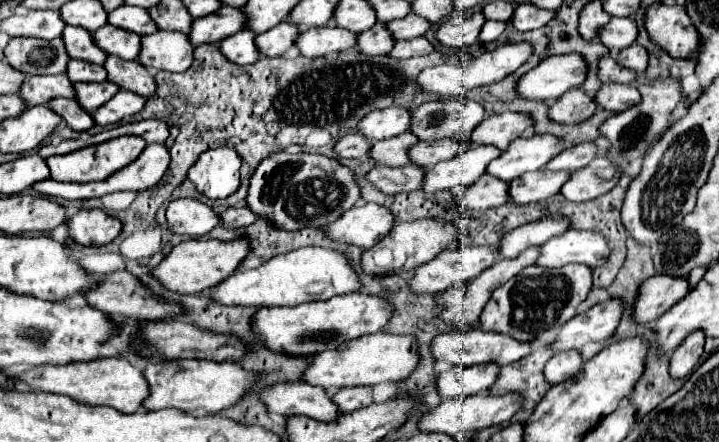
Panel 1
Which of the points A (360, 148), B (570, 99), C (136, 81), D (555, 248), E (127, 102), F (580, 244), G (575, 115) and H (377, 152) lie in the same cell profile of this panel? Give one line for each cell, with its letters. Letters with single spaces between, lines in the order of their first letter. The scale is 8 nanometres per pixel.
A
B G
C
D F
E
H

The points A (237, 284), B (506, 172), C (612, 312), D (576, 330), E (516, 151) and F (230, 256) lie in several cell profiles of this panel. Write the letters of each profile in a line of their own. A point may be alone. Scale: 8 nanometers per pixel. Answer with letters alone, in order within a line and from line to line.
A
B E
C D
F

